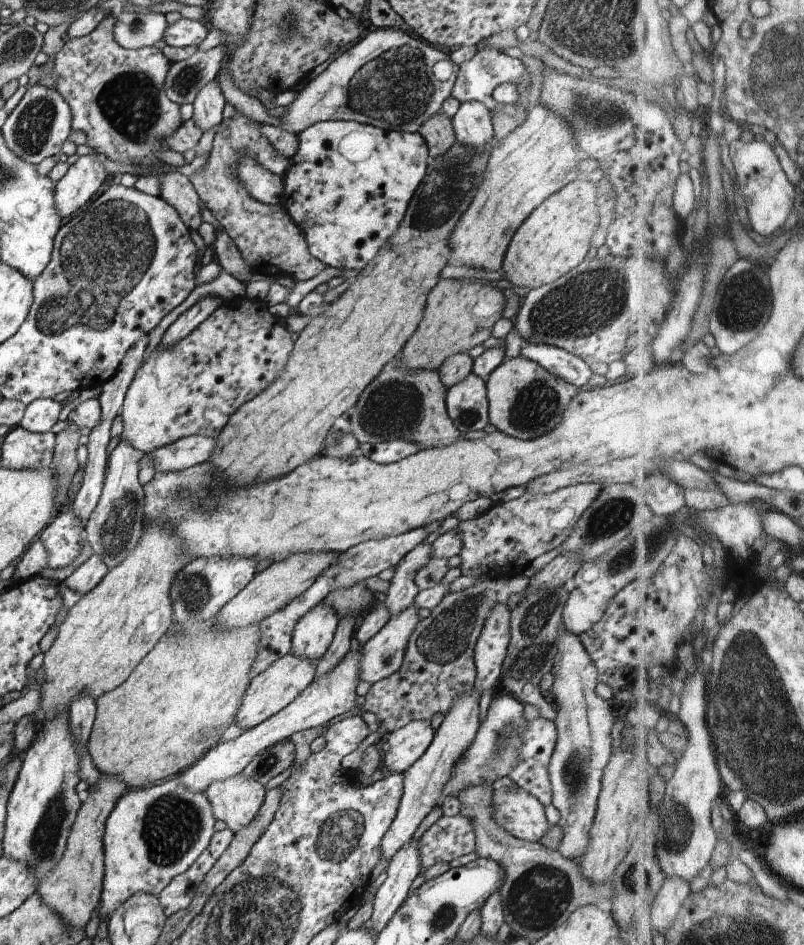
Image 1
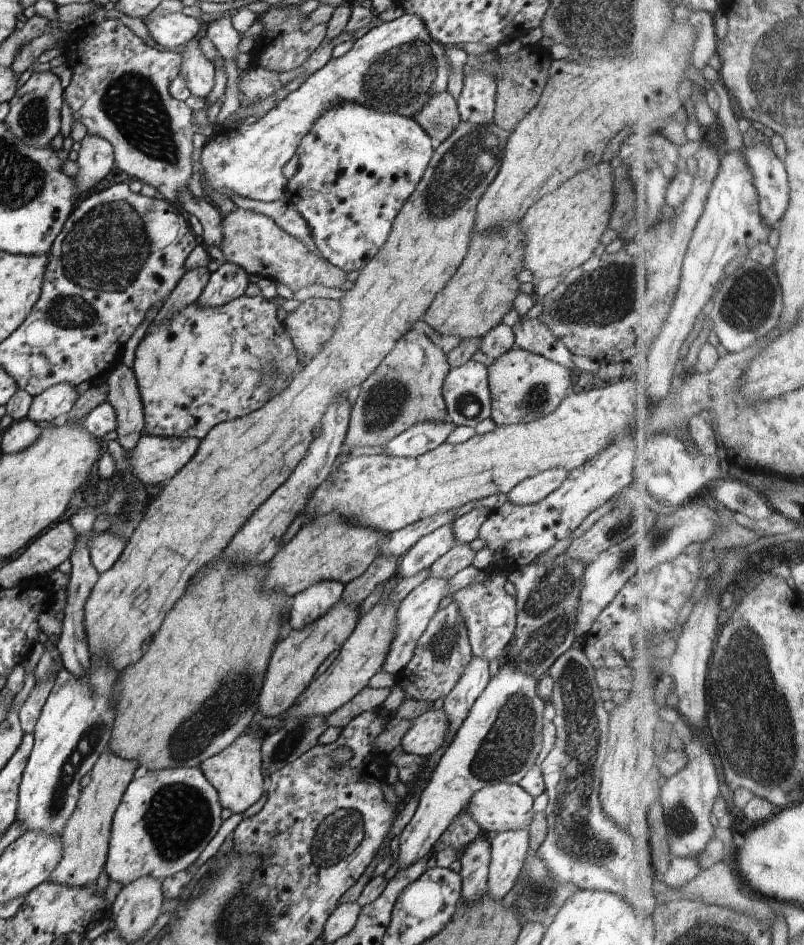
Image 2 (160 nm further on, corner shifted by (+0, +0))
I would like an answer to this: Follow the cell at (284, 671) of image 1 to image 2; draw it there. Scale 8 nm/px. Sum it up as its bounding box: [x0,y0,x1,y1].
[256,598,360,717]

